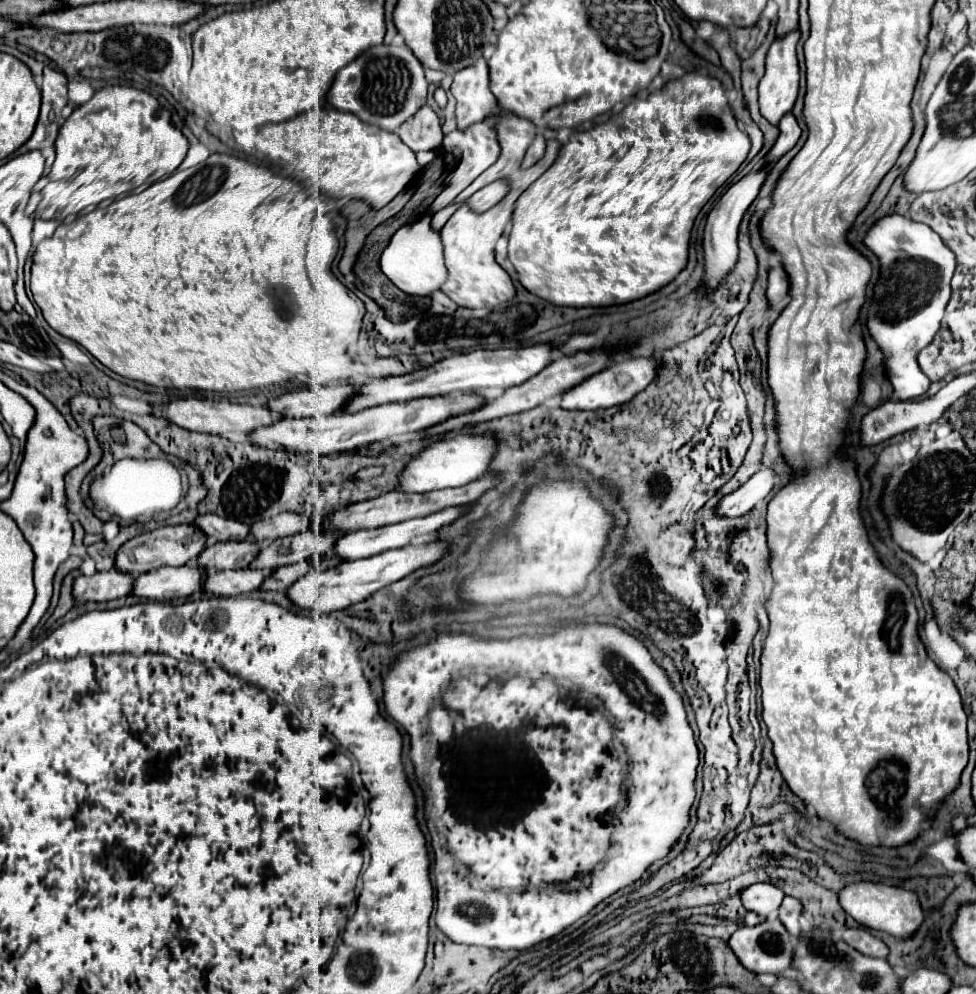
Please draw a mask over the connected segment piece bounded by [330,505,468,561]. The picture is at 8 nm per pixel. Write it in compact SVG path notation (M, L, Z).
M462 505L462 507L448 507L448 509L442 509L442 511L432 513L432 515L428 515L428 517L418 517L418 519L410 519L410 521L386 525L386 527L380 527L380 529L354 531L354 533L348 533L348 535L344 535L342 539L338 539L338 543L334 545L334 549L330 551L330 555L338 555L338 559L342 559L342 561L354 561L354 559L364 559L364 557L374 557L374 555L380 555L380 553L384 553L384 551L398 549L398 547L408 545L410 539L416 537L416 535L436 533L440 527L452 523L456 517L464 515L466 511L468 511L468 505Z

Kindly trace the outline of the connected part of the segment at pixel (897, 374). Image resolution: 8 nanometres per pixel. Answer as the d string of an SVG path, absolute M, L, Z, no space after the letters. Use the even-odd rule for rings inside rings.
M896 213L878 219L868 229L864 245L880 259L880 279L868 309L868 331L886 355L886 369L896 397L902 401L918 399L930 389L930 379L920 371L916 357L940 329L950 299L950 279L956 269L954 253L930 227Z

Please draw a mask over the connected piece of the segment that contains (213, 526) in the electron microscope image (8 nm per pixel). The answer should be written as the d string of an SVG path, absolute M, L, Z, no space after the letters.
M198 515L194 525L210 541L244 541L250 531L250 525L244 525L234 519L224 519L218 515Z

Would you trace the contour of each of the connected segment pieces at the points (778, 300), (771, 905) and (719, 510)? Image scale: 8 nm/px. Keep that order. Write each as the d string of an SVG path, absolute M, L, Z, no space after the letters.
M776 263L776 267L768 271L766 299L774 309L782 309L788 303L788 277L780 263Z
M754 883L746 887L746 891L742 891L740 897L746 911L756 911L758 915L770 915L778 911L784 893L772 883Z
M760 469L742 487L724 495L718 501L714 515L732 517L732 519L746 515L758 501L762 501L772 491L772 485L774 485L774 471L772 469Z

